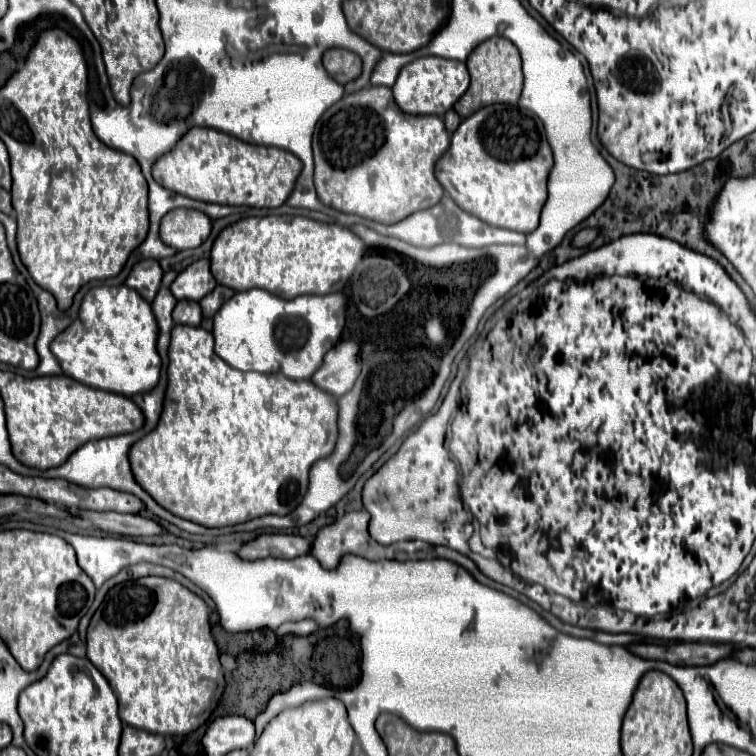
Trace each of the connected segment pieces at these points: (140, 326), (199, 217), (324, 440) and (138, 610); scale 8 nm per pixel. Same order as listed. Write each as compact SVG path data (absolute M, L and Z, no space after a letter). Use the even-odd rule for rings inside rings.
M100 286L94 288L80 308L80 316L76 324L66 328L54 342L52 352L58 358L66 376L90 386L108 392L116 392L122 396L134 396L142 392L150 392L158 380L162 370L162 358L156 350L158 340L158 322L152 312L152 306L132 288L128 286ZM88 300L98 306L98 320L92 320L94 328L88 328ZM76 326L84 328L84 336L78 340L74 332Z
M176 208L162 218L160 236L178 250L198 248L212 232L212 220L200 210Z
M176 326L172 330L172 348L170 348L170 366L168 366L168 392L164 398L164 412L160 416L160 424L152 430L152 434L144 436L140 442L132 446L130 460L136 480L148 488L150 496L160 500L164 508L176 512L176 516L192 520L202 526L230 526L248 522L266 514L280 514L286 516L294 512L294 508L302 502L308 492L308 472L312 464L320 458L326 458L334 452L338 438L338 400L336 396L320 390L310 380L288 380L286 376L264 376L258 372L240 372L228 366L216 352L214 352L214 336L212 332L198 328L198 326Z
M146 576L146 578L138 578L138 580L128 580L128 582L122 582L118 586L114 586L106 600L102 602L102 606L96 610L90 626L88 626L88 658L90 662L106 676L106 680L110 682L116 698L118 698L118 704L120 704L120 718L122 722L134 726L134 728L140 728L140 730L146 730L146 732L152 732L152 734L190 734L194 732L198 726L202 726L212 710L212 698L214 698L214 692L218 688L218 680L224 678L224 668L220 664L220 652L218 652L218 646L212 638L212 630L210 630L210 610L206 606L206 602L196 596L194 592L190 592L188 588L184 588L182 584L178 584L176 580L170 580L170 578L156 578L156 576Z

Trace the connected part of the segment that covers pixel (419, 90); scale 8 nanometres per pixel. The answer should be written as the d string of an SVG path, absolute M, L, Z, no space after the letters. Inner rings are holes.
M426 56L426 58L418 58L410 62L408 66L404 66L392 90L394 90L396 104L404 112L416 114L416 116L436 114L442 118L454 106L454 102L468 90L468 84L470 84L470 74L464 62Z

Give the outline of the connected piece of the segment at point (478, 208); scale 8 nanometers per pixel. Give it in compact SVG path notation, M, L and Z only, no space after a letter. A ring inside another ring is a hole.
M492 104L462 120L460 128L452 136L448 152L436 164L436 178L462 210L472 212L490 226L528 234L540 224L540 212L546 202L546 182L552 166L552 148L546 140L542 120L534 112L512 104Z

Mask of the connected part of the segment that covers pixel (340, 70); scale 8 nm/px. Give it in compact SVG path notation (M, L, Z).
M332 48L324 54L324 68L336 82L348 84L362 74L362 58L350 50Z

